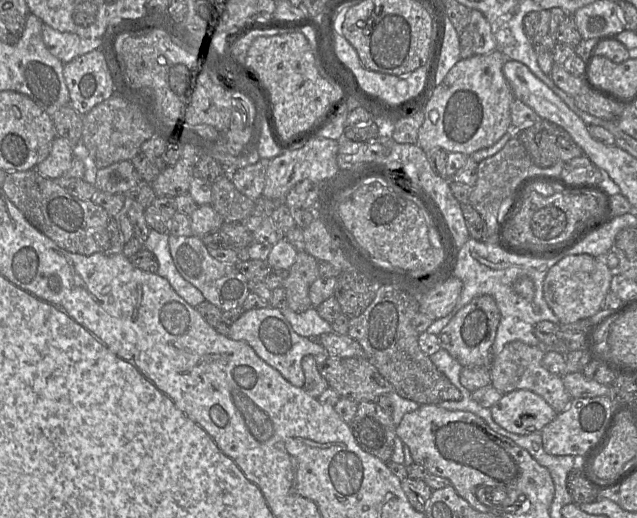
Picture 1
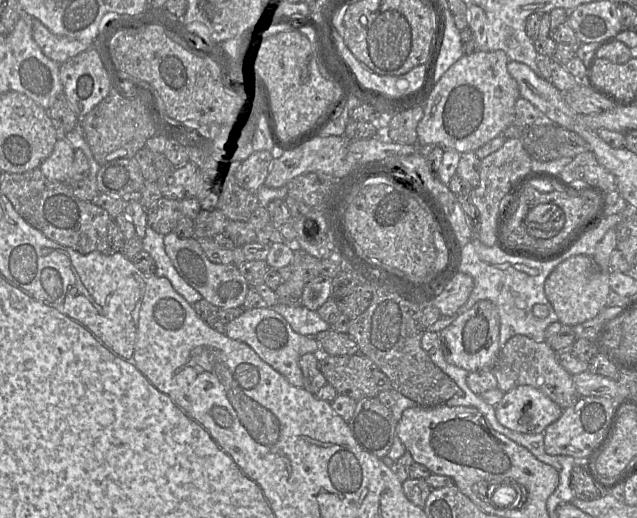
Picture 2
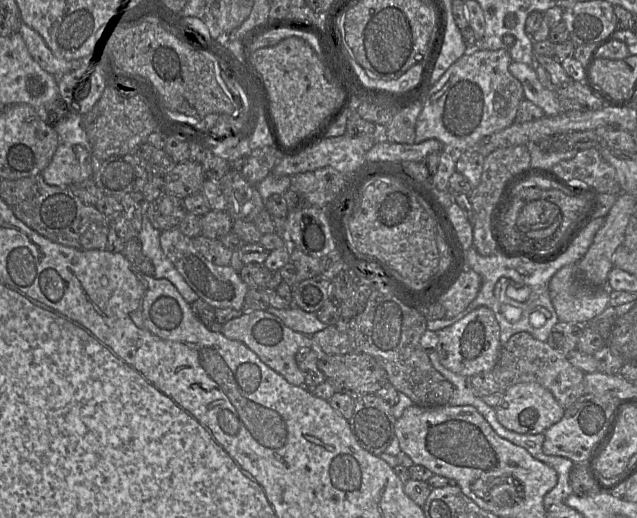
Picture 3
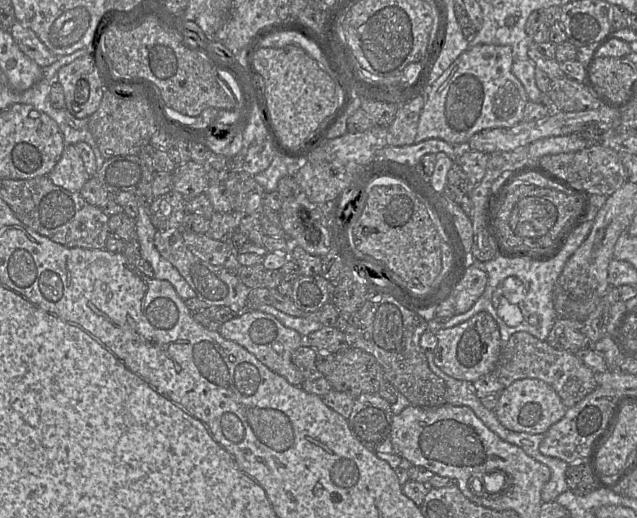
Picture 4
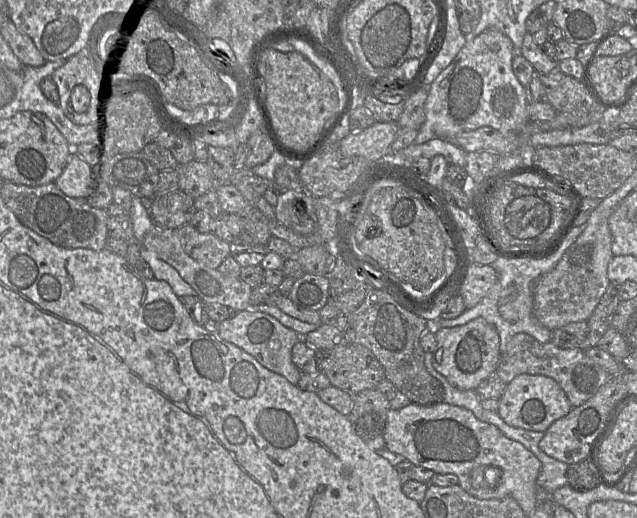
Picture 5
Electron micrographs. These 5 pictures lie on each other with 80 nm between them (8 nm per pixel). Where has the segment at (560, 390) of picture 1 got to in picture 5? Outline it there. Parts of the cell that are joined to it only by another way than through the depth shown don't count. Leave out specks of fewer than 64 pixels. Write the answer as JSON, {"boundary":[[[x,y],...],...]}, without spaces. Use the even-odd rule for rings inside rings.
{"boundary":[[[517,333],[512,337],[500,354],[495,373],[505,384],[520,374],[551,377],[561,386],[572,408],[590,399],[609,378],[608,372],[589,358],[584,350],[559,348],[551,341],[540,343],[526,333]]]}

